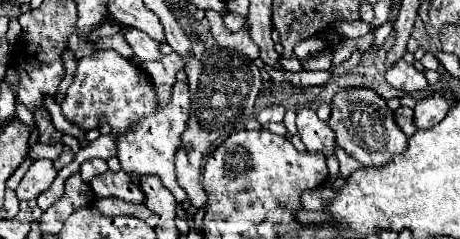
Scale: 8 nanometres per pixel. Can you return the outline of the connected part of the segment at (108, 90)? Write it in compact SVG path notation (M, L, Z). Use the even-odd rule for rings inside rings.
M99 50L97 54L77 62L75 80L69 86L61 108L63 116L83 132L97 128L99 120L105 118L111 126L111 134L115 136L121 168L127 174L157 174L177 202L187 200L187 194L183 194L175 178L175 146L179 146L179 134L185 130L191 112L185 82L173 84L169 104L161 108L157 104L157 92L151 76L137 66L135 60L123 58L113 50Z

